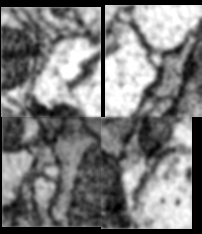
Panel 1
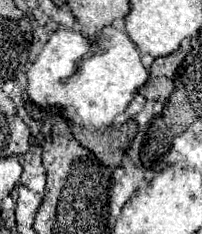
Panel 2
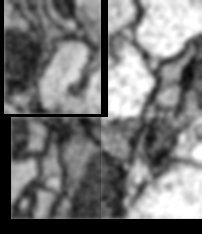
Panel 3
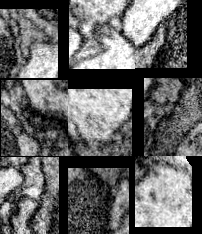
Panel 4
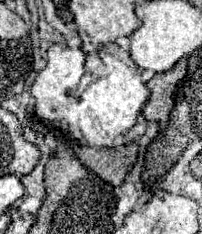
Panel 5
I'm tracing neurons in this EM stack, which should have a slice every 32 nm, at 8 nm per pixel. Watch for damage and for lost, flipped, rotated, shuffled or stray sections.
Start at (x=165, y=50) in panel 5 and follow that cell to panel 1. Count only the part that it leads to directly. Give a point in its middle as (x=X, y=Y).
(x=162, y=14)

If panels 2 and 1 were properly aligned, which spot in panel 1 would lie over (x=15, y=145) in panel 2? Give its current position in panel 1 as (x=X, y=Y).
(x=27, y=136)

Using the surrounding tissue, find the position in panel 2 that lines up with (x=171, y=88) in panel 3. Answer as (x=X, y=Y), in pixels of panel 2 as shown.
(x=160, y=82)

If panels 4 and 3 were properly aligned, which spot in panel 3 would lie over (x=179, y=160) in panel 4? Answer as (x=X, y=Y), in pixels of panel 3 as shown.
(x=197, y=158)

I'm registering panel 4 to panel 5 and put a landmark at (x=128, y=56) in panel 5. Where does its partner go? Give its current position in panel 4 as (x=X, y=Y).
(x=121, y=34)

